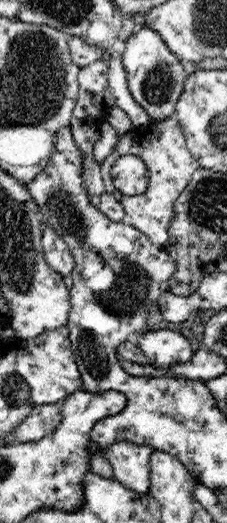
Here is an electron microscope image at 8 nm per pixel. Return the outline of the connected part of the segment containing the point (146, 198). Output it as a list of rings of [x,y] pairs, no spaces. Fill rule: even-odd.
[[[174,116],[161,122],[149,121],[145,125],[132,126],[125,134],[119,136],[113,152],[100,164],[104,186],[123,206],[127,221],[140,230],[155,246],[165,247],[169,238],[169,222],[181,191],[189,185],[193,173],[200,167],[197,159],[189,152],[185,135],[179,121]],[[133,154],[144,160],[150,172],[148,190],[137,196],[127,196],[116,190],[112,184],[111,170],[117,158]]]

